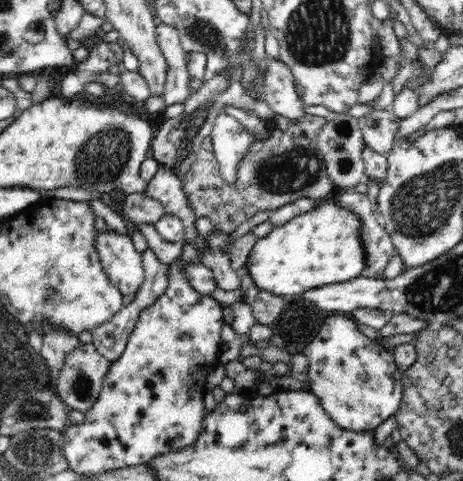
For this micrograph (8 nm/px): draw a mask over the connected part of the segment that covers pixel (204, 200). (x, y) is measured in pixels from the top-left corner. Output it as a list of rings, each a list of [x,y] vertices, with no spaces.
[[[308,115],[304,120],[298,120],[296,124],[290,121],[290,126],[288,126],[288,130],[286,132],[279,132],[279,130],[273,130],[271,127],[268,128],[271,131],[271,135],[267,139],[263,140],[255,140],[252,142],[252,146],[250,146],[250,152],[244,156],[244,160],[238,164],[238,182],[234,184],[234,186],[228,186],[224,179],[221,177],[219,171],[219,164],[216,160],[214,151],[213,151],[213,143],[209,138],[204,138],[204,142],[202,142],[202,148],[198,150],[198,156],[196,156],[196,160],[192,162],[188,172],[181,178],[182,188],[184,194],[187,196],[189,201],[191,202],[191,208],[195,212],[195,216],[205,216],[211,220],[211,223],[214,225],[215,229],[220,231],[226,231],[226,233],[233,233],[243,222],[246,222],[251,216],[254,216],[257,212],[266,210],[266,209],[274,209],[280,208],[285,204],[290,204],[294,202],[298,198],[301,197],[310,197],[316,200],[321,199],[323,196],[327,196],[328,193],[335,190],[336,186],[333,184],[332,179],[328,177],[328,169],[324,160],[324,155],[320,153],[320,149],[318,146],[318,131],[323,126],[323,124],[328,120],[328,115],[324,116],[316,116],[316,115]]]

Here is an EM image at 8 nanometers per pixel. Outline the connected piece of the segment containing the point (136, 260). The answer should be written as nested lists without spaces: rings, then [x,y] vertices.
[[[109,231],[96,236],[96,251],[108,278],[119,288],[121,295],[134,296],[144,280],[141,253],[136,250],[130,235]]]

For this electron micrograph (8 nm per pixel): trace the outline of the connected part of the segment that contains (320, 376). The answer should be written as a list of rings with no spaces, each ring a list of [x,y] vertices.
[[[330,314],[322,324],[316,340],[308,344],[303,354],[308,360],[310,390],[319,398],[332,420],[348,430],[371,431],[398,410],[403,395],[402,374],[396,369],[389,350],[364,336],[358,325],[359,323],[352,320],[348,314]]]

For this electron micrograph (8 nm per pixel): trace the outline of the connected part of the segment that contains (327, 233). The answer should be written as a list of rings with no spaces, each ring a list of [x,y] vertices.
[[[329,201],[321,209],[295,216],[289,222],[274,227],[270,234],[257,238],[250,249],[248,258],[243,262],[241,273],[246,273],[253,285],[262,292],[291,299],[301,296],[308,290],[320,288],[320,286],[346,282],[363,275],[364,251],[359,236],[359,222],[357,216],[351,212],[338,208],[337,204]]]

